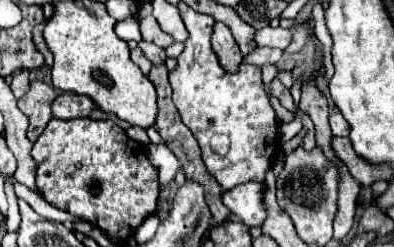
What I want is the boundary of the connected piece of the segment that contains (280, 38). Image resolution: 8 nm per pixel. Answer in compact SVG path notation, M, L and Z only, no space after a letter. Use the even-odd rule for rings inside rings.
M266 26L262 30L256 32L256 44L258 46L268 46L268 48L280 48L284 50L284 46L288 46L292 42L292 30L284 30L284 28L272 28Z

